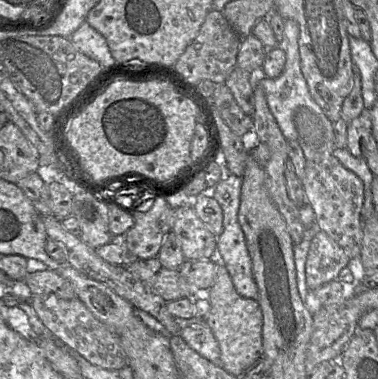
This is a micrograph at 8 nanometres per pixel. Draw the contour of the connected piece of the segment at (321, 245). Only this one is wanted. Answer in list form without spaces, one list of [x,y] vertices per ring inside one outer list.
[[[319,231],[311,240],[305,264],[309,291],[336,280],[340,271],[352,262],[339,244],[325,232]]]

